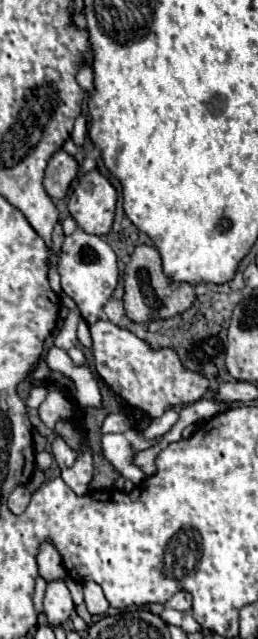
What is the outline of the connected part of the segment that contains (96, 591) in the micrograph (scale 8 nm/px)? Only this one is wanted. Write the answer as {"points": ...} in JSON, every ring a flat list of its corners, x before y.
{"points":[[92,580,84,582,84,602,88,606,88,612,90,614,98,614,98,616,106,614,106,610,110,608,102,588,96,582,92,582]]}

